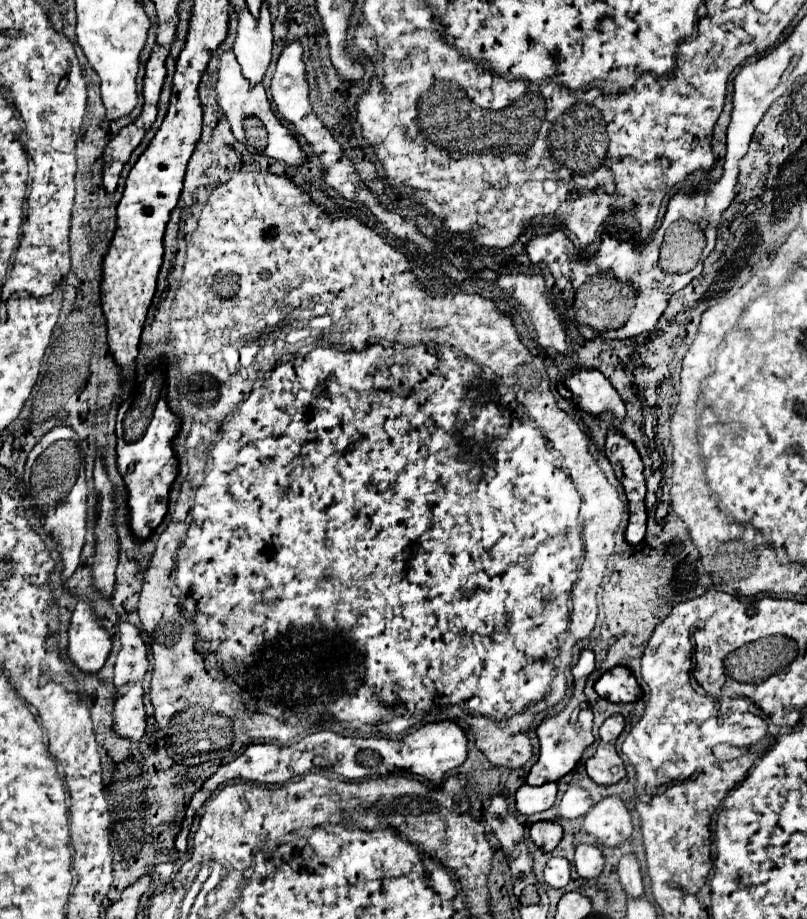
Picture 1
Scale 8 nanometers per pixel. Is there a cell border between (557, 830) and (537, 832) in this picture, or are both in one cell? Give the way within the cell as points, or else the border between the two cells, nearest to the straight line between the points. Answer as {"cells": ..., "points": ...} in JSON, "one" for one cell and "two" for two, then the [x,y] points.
{"cells":"one","points":[[547,832]]}

